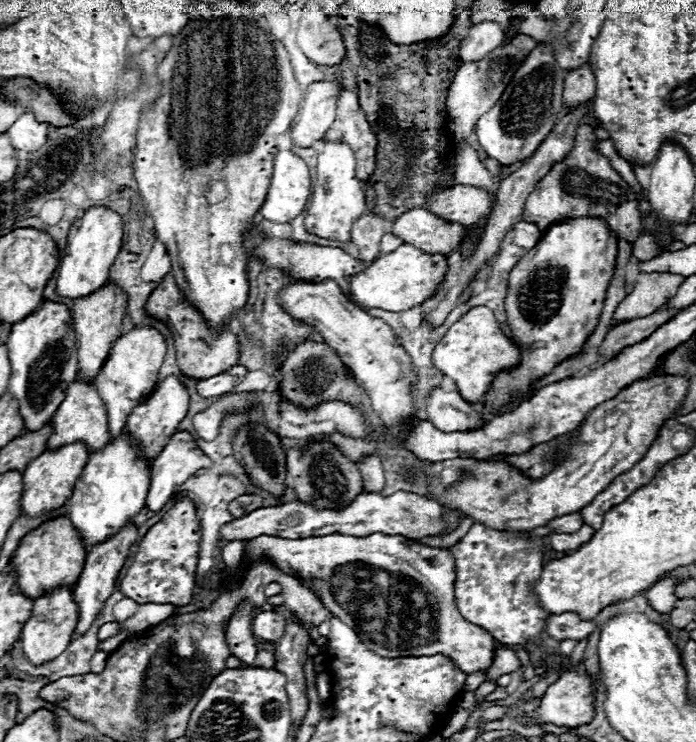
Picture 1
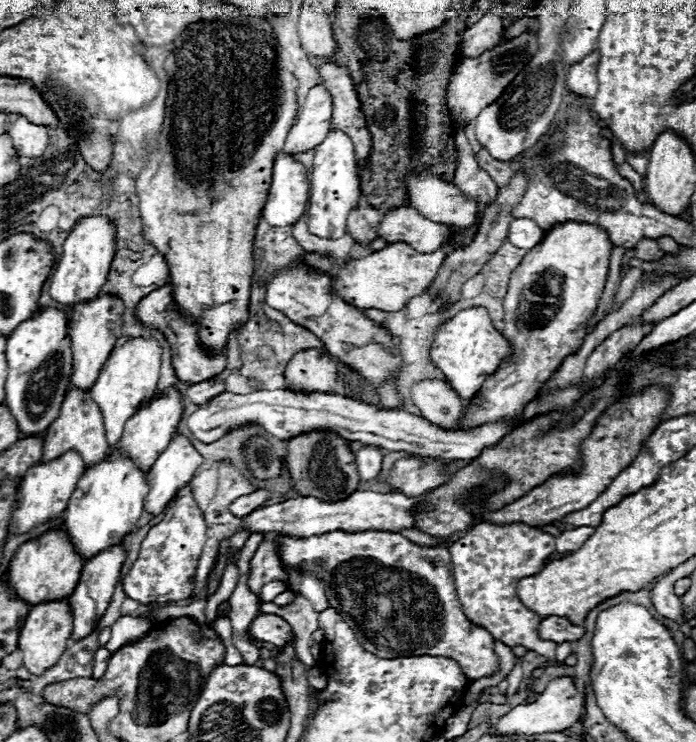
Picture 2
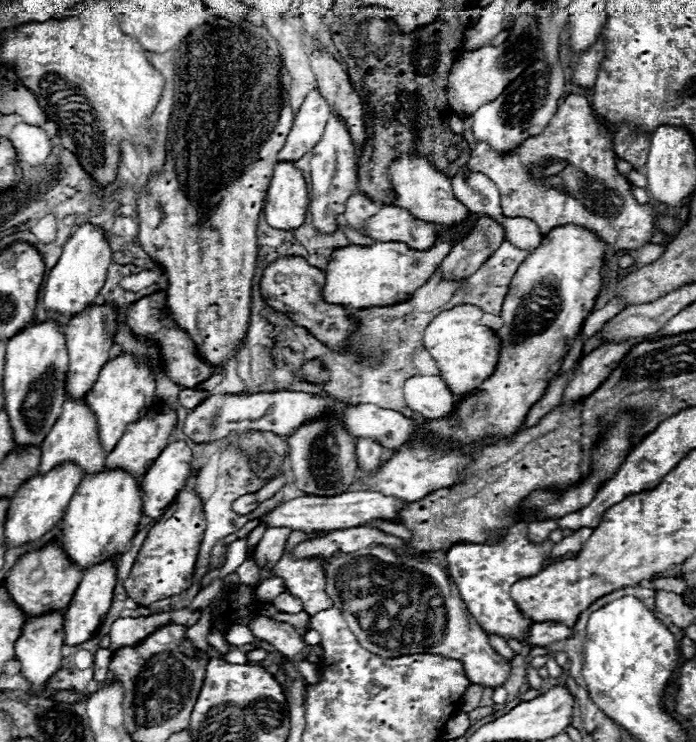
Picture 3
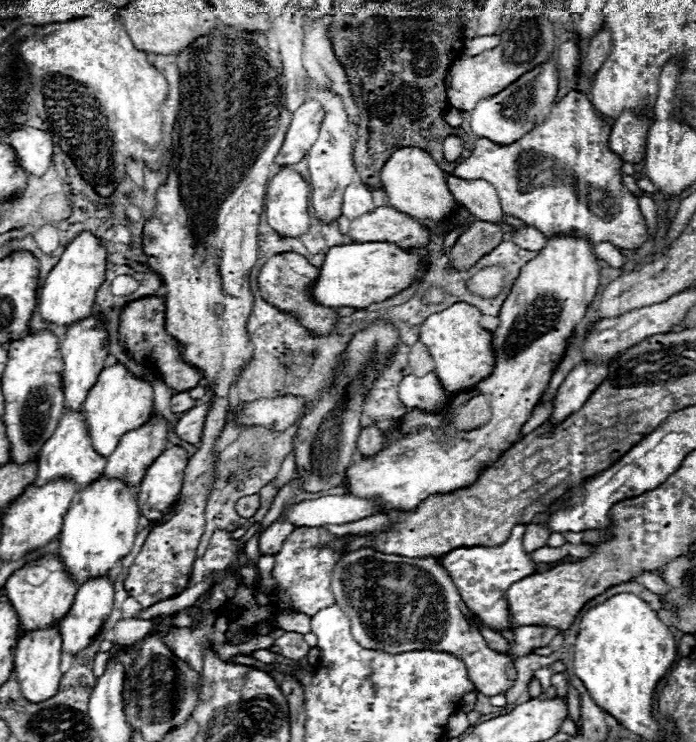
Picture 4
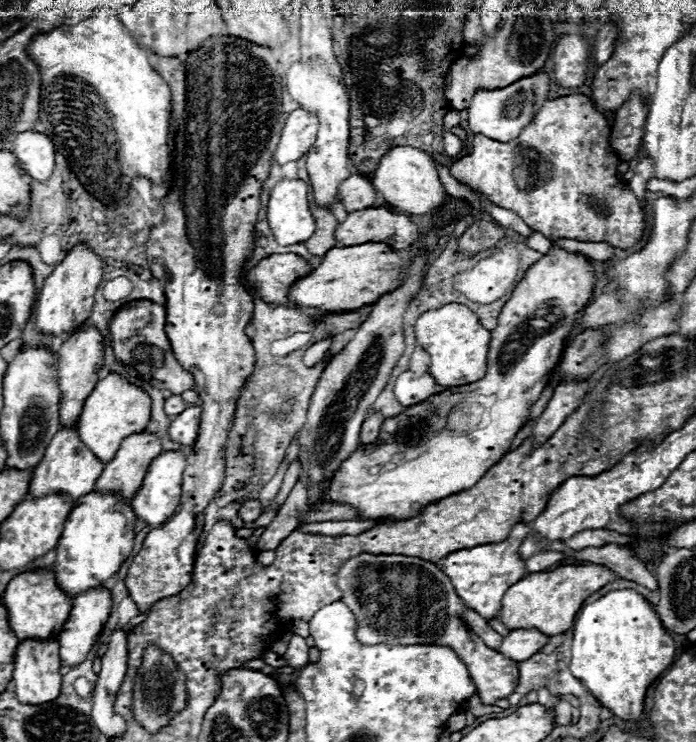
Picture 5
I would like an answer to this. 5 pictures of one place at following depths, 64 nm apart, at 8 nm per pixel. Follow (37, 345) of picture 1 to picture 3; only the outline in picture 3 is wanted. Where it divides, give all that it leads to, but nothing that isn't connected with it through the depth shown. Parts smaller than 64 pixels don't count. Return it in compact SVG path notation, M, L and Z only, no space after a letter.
M58 320L46 322L32 322L30 328L22 328L16 336L6 340L6 368L4 368L4 410L10 418L12 434L18 446L40 446L42 440L48 436L50 428L58 420L66 396L66 372L68 372L68 350L66 350L66 336Z

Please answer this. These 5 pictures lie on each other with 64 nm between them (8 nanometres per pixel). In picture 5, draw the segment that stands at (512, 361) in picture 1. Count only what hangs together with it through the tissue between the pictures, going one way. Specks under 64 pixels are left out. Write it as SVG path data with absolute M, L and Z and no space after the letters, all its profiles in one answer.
M446 304L422 314L414 326L416 342L430 354L430 374L444 386L464 386L484 378L488 368L490 332L482 328L478 316L464 304Z

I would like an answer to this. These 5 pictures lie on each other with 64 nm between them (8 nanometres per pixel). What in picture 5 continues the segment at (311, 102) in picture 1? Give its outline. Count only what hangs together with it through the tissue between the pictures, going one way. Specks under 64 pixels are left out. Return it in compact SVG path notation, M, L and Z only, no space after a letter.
M304 108L290 112L280 136L280 144L274 152L274 160L278 164L300 160L316 142L316 132L318 116L314 116L314 112L306 112Z

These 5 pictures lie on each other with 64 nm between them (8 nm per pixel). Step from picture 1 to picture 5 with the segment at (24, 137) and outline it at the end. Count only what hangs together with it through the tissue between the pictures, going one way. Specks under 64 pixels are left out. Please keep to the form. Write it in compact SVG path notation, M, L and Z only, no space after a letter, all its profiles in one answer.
M36 130L20 132L14 138L14 156L18 158L18 164L38 182L46 182L52 176L54 170L54 154L56 146L54 142Z

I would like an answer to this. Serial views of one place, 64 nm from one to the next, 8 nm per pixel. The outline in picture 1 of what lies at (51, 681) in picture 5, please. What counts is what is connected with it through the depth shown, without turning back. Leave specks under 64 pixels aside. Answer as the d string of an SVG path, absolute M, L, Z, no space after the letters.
M66 586L56 588L48 594L42 594L40 598L34 598L34 610L20 634L20 644L22 644L24 654L34 664L44 664L48 660L54 660L72 642L70 636L72 636L76 624L78 624L78 604L74 604L74 596L72 596L70 588L66 588Z

